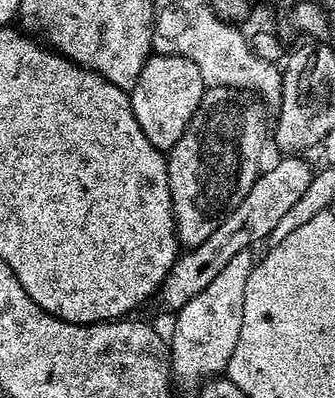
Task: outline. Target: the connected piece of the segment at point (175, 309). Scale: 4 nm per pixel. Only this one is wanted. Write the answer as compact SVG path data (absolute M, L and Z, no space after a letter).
M286 154L281 158L283 160L279 164L272 165L267 172L265 169L258 175L252 190L248 190L248 194L242 199L240 206L232 210L232 214L222 219L212 238L179 255L172 270L164 278L156 297L157 303L162 303L170 314L177 314L181 308L188 306L188 302L192 302L192 298L196 298L200 290L205 290L216 278L216 274L220 274L220 270L224 270L224 266L228 266L228 262L236 258L236 254L251 251L255 247L253 244L258 244L261 240L269 241L272 230L279 225L280 218L303 197L315 176L315 169L310 169L309 162L302 160L306 158L298 154Z

